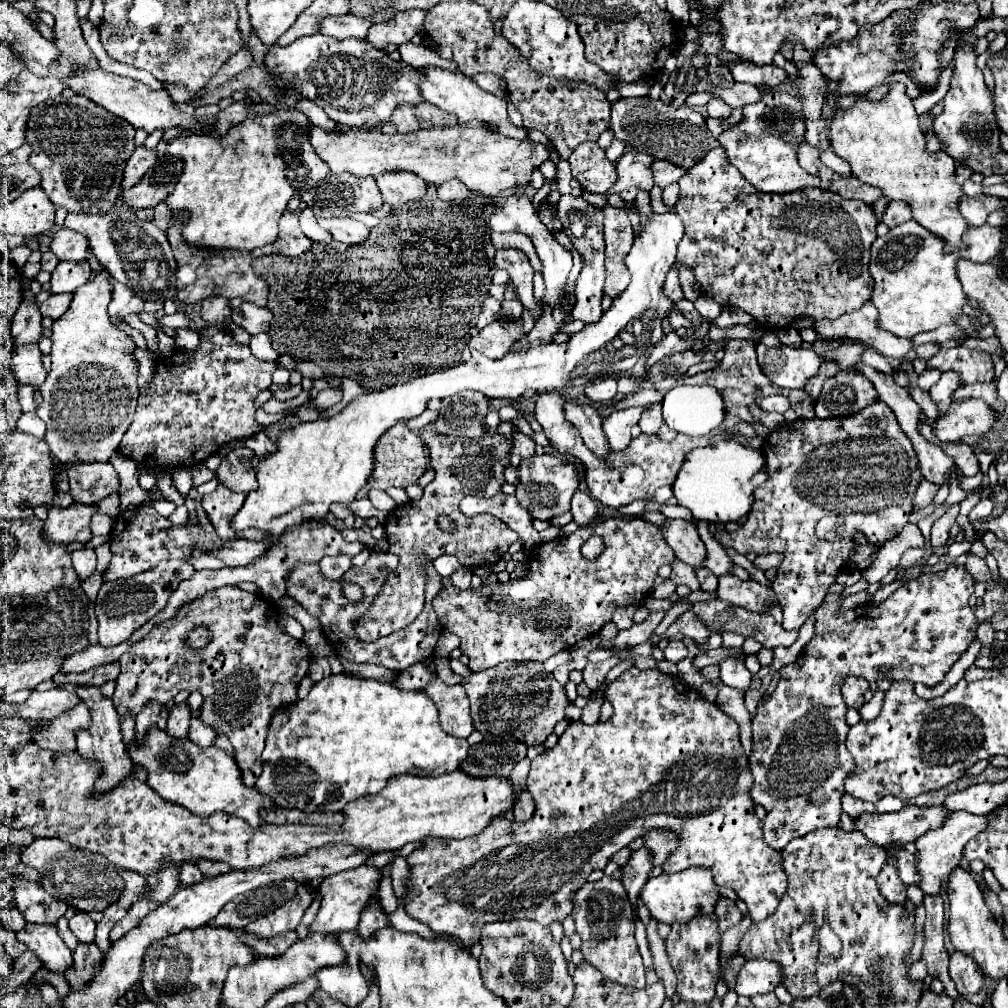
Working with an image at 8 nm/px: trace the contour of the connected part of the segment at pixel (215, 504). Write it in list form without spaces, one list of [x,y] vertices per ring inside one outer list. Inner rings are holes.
[[[222,484],[212,494],[202,496],[202,508],[210,516],[214,528],[216,528],[216,534],[222,540],[236,538],[236,532],[232,532],[232,528],[230,528],[230,520],[240,510],[242,502],[244,502],[244,494],[232,492]]]

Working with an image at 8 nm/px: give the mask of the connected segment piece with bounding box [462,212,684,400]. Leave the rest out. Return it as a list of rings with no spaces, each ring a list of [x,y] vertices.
[[[676,212],[642,216],[642,230],[634,238],[632,250],[626,256],[626,266],[632,274],[628,288],[618,294],[612,306],[600,316],[598,322],[586,324],[580,332],[572,334],[564,344],[546,344],[530,348],[528,352],[508,352],[500,360],[490,360],[476,350],[464,364],[464,388],[480,390],[488,398],[520,398],[526,390],[558,390],[564,386],[586,386],[592,380],[634,368],[640,356],[664,336],[662,320],[674,306],[662,292],[662,282],[670,266],[676,262],[676,246],[684,236],[684,224]]]

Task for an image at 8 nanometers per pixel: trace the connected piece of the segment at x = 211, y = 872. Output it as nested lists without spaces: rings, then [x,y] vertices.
[[[200,860],[198,862],[198,868],[202,870],[202,874],[208,878],[212,878],[212,876],[218,876],[218,874],[226,874],[230,868],[228,866],[224,866],[222,862],[210,862],[210,860]]]

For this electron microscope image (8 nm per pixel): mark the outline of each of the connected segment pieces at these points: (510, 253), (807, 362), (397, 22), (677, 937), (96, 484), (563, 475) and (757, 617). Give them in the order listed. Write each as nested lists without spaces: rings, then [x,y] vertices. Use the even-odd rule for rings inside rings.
[[[512,248],[498,250],[494,254],[494,264],[498,268],[504,268],[510,274],[510,280],[512,280],[512,284],[516,288],[518,302],[522,302],[524,310],[530,312],[532,320],[538,322],[542,318],[542,314],[544,314],[544,308],[534,298],[534,292],[532,292],[534,270],[532,270],[526,254],[520,252],[520,250],[512,250]]]
[[[774,332],[762,334],[756,342],[758,362],[762,372],[780,388],[804,388],[806,380],[814,376],[822,364],[812,348],[784,346]]]
[[[424,10],[398,12],[390,22],[374,24],[368,30],[366,40],[378,48],[386,48],[386,44],[390,44],[390,42],[400,46],[400,44],[416,38],[420,32],[424,32],[424,18],[426,18]]]
[[[716,914],[700,916],[688,924],[672,924],[672,930],[664,942],[672,968],[678,976],[676,994],[682,1002],[708,1004],[716,996],[716,984],[720,978],[720,936]]]
[[[88,462],[68,468],[70,494],[76,502],[96,504],[112,490],[120,488],[120,478],[110,462]]]
[[[534,454],[522,460],[522,464],[518,466],[518,482],[514,484],[516,488],[514,496],[518,498],[520,506],[528,510],[534,518],[550,520],[570,510],[570,500],[578,490],[578,486],[580,486],[580,476],[578,468],[572,462],[558,460],[552,454]]]
[[[720,598],[696,602],[694,614],[700,620],[708,620],[708,624],[716,624],[716,628],[732,630],[742,636],[752,636],[764,648],[792,646],[798,638],[798,632],[786,632],[774,622],[770,614],[754,614]]]

